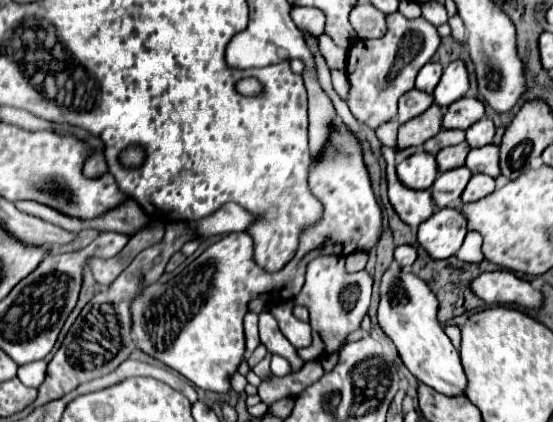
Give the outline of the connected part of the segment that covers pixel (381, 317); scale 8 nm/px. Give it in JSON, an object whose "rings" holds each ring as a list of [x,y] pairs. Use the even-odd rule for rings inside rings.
{"rings":[[[396,266],[388,268],[380,280],[380,304],[376,310],[376,320],[380,330],[396,346],[404,366],[418,378],[418,382],[428,384],[436,392],[446,396],[458,396],[464,392],[466,376],[462,372],[458,350],[452,346],[450,338],[444,334],[442,326],[436,320],[438,298],[412,272],[400,270]]]}

